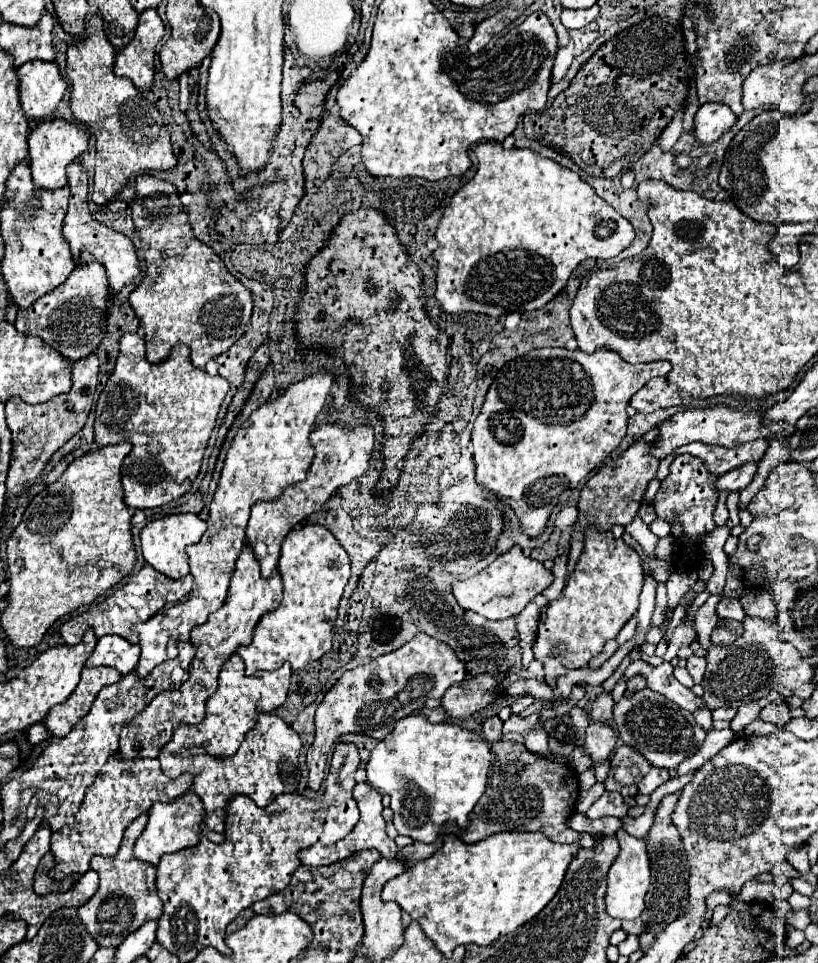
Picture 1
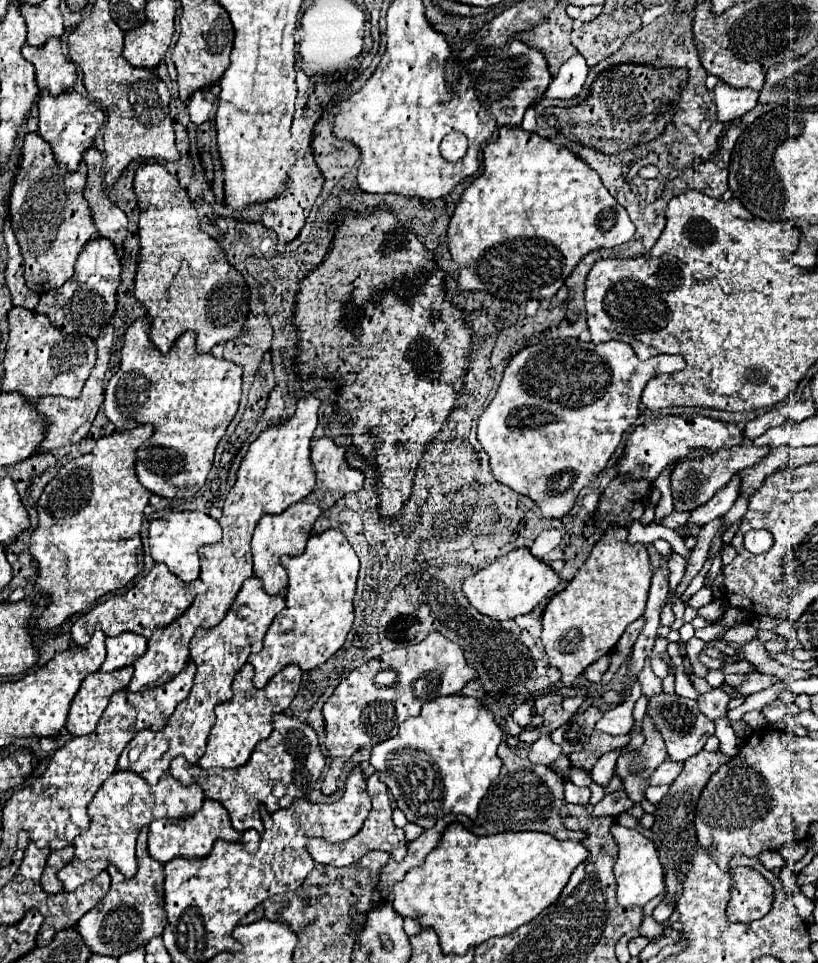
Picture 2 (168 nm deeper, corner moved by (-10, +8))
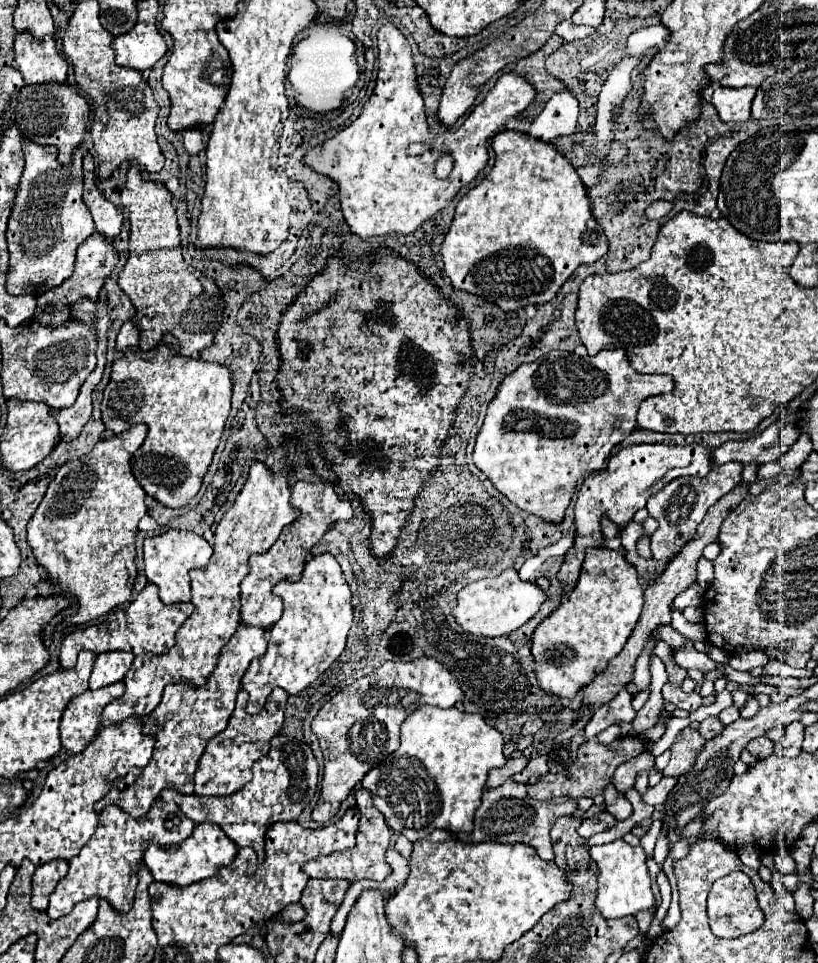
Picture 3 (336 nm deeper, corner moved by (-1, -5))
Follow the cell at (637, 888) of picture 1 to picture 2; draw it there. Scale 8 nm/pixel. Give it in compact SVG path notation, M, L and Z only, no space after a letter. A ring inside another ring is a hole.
M615 824L611 828L611 834L615 842L619 844L619 858L615 862L615 880L617 880L617 902L621 906L645 906L649 900L655 896L663 894L665 884L663 884L663 866L659 862L659 854L655 850L655 844L645 838L637 830L629 830L621 824Z

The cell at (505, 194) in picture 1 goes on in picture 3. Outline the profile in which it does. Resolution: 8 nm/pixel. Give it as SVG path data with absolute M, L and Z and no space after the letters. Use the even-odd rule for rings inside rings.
M506 129L492 139L492 149L496 153L492 171L456 205L454 221L442 243L442 259L454 289L474 293L508 313L550 301L580 265L596 263L608 245L602 227L590 213L586 187L572 163L552 143Z

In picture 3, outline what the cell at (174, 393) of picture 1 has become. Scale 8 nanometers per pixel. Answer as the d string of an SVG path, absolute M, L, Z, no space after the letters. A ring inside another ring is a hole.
M132 321L122 323L116 339L110 383L106 385L104 399L102 399L102 421L106 429L110 429L112 433L124 431L136 423L148 425L148 437L142 443L142 447L134 453L132 473L150 497L158 499L160 503L172 509L184 507L200 491L202 477L208 471L212 463L212 455L222 437L224 423L230 413L230 397L232 397L232 379L226 367L202 359L182 357L178 349L180 343L172 337L172 333L166 333L156 347L152 347L150 351L142 351L138 347L136 325Z

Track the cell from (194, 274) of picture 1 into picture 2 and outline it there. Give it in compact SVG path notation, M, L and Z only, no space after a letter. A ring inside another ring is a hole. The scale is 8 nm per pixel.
M145 162L145 164L141 164L141 166L137 168L137 172L135 172L135 182L133 182L133 186L135 186L139 210L141 210L141 214L139 214L141 250L139 250L139 266L137 266L137 276L135 276L135 296L137 296L137 300L145 306L147 316L151 318L151 332L149 332L151 342L157 346L159 352L165 354L167 350L171 350L171 346L175 344L175 340L177 340L183 332L193 330L193 332L197 334L197 352L199 352L199 354L205 354L205 352L211 352L211 348L217 346L217 344L221 344L221 342L229 342L229 340L233 340L233 338L239 338L239 336L243 334L243 328L245 328L245 322L247 322L247 316L249 316L249 298L251 298L251 290L249 290L249 286L245 284L241 272L237 272L237 270L229 264L229 260L227 260L225 252L221 250L221 246L219 246L207 232L201 230L199 218L197 218L197 210L195 210L193 204L189 202L187 190L179 186L177 176L173 176L171 172L167 172L167 170L165 170L161 164L157 164L157 162Z

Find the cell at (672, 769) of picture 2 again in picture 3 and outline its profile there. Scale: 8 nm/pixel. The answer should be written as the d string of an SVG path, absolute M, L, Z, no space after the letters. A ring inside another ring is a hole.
M662 777L660 783L656 783L654 787L650 787L644 795L642 795L642 801L648 803L648 805L662 805L662 801L668 799L670 791L674 789L676 785L676 779L674 777Z

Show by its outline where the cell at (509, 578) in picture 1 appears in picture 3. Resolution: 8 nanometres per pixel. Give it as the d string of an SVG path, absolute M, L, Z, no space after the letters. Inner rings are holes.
M506 569L498 577L480 579L460 589L458 605L454 607L452 615L458 621L458 625L472 635L502 637L502 635L510 635L518 627L522 627L528 619L532 619L544 601L546 601L546 593L538 585L526 583L518 577L514 569Z

